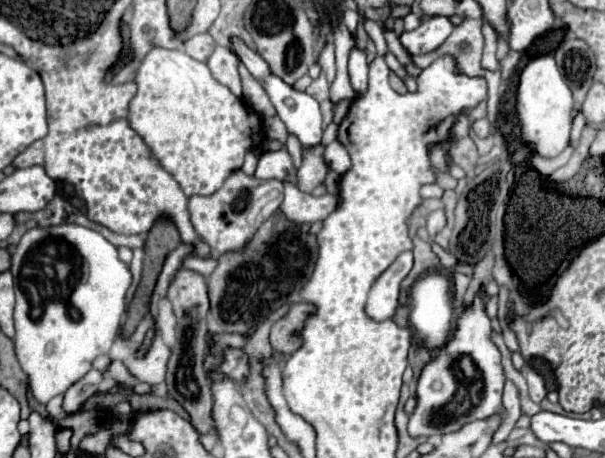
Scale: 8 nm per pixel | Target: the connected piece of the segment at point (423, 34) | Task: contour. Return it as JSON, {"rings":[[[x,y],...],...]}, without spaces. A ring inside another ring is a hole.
{"rings":[[[434,16],[430,20],[424,20],[414,32],[404,32],[400,36],[402,46],[412,54],[426,54],[436,50],[454,30],[454,24],[448,16]]]}

